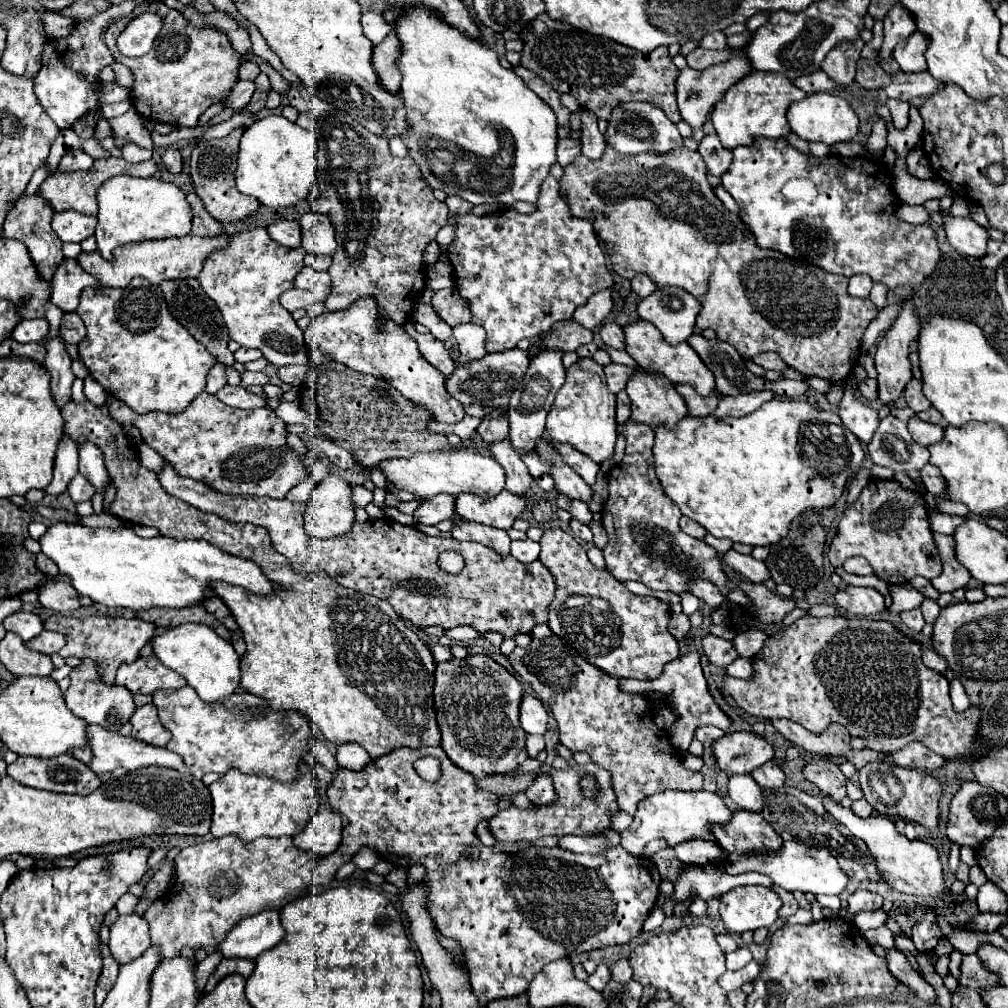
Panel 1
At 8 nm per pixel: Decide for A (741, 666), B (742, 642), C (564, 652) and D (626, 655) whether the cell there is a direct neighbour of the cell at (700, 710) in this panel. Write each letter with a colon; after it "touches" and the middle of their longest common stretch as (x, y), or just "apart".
A: apart
B: apart
C: touches (673, 745)
D: touches (664, 669)

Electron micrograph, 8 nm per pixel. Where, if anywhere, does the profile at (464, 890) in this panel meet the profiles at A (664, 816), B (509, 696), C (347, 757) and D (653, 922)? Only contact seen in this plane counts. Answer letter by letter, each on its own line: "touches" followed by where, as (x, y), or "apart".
A: touches (629, 853)
B: touches (455, 764)
C: touches (355, 770)
D: touches (645, 919)

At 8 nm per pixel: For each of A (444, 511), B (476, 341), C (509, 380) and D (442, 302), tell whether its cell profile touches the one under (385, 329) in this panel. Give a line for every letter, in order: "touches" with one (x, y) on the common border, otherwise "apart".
A: apart
B: apart
C: touches (450, 394)
D: apart

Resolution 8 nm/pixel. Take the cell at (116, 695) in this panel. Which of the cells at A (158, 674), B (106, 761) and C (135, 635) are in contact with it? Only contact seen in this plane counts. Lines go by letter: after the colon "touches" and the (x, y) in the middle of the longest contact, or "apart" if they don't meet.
A: touches (124, 687)
B: touches (103, 727)
C: touches (97, 671)

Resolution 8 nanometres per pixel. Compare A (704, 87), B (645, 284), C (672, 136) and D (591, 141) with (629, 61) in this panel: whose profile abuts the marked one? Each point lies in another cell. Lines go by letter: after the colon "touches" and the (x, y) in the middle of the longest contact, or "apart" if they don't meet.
A: touches (676, 96)
B: apart
C: touches (644, 101)
D: touches (591, 112)

